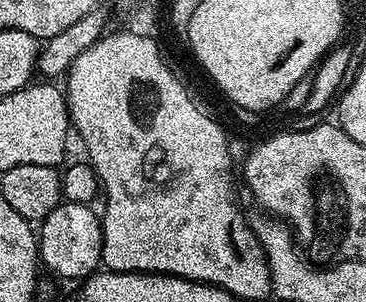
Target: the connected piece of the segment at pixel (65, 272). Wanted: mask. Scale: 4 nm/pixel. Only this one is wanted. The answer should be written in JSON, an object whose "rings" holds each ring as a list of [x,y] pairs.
{"rings":[[[61,202],[48,217],[40,221],[36,231],[36,255],[54,275],[62,279],[85,281],[99,270],[102,263],[102,220],[93,206]]]}

